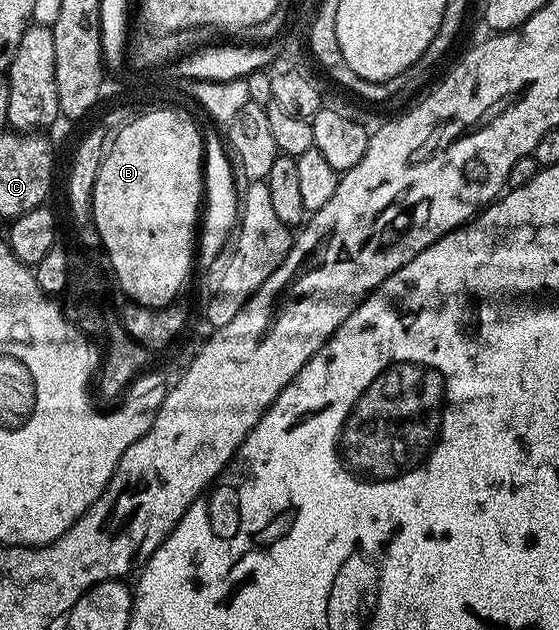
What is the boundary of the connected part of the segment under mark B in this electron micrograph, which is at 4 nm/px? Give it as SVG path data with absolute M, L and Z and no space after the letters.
M157 113L155 116L142 116L141 119L139 119L139 124L131 124L131 128L128 132L123 132L122 138L119 139L119 141L116 142L115 145L113 145L111 148L106 149L106 153L103 157L103 160L99 164L99 172L96 174L94 179L94 193L93 193L93 199L97 202L97 211L99 212L99 228L101 230L100 234L102 236L107 236L107 245L102 247L102 251L106 252L107 256L111 261L113 262L113 270L117 274L117 278L119 279L119 285L123 288L124 293L134 303L137 304L143 304L145 307L149 308L164 308L167 305L171 304L172 301L176 299L180 294L178 294L179 291L183 288L183 283L187 280L187 275L191 272L191 256L193 260L193 253L196 251L197 248L197 225L200 223L201 220L201 205L204 203L204 183L203 183L203 169L204 169L204 143L203 138L201 135L201 128L198 123L196 123L195 120L190 122L189 124L182 124L182 121L179 120L181 116L174 116L172 113Z

